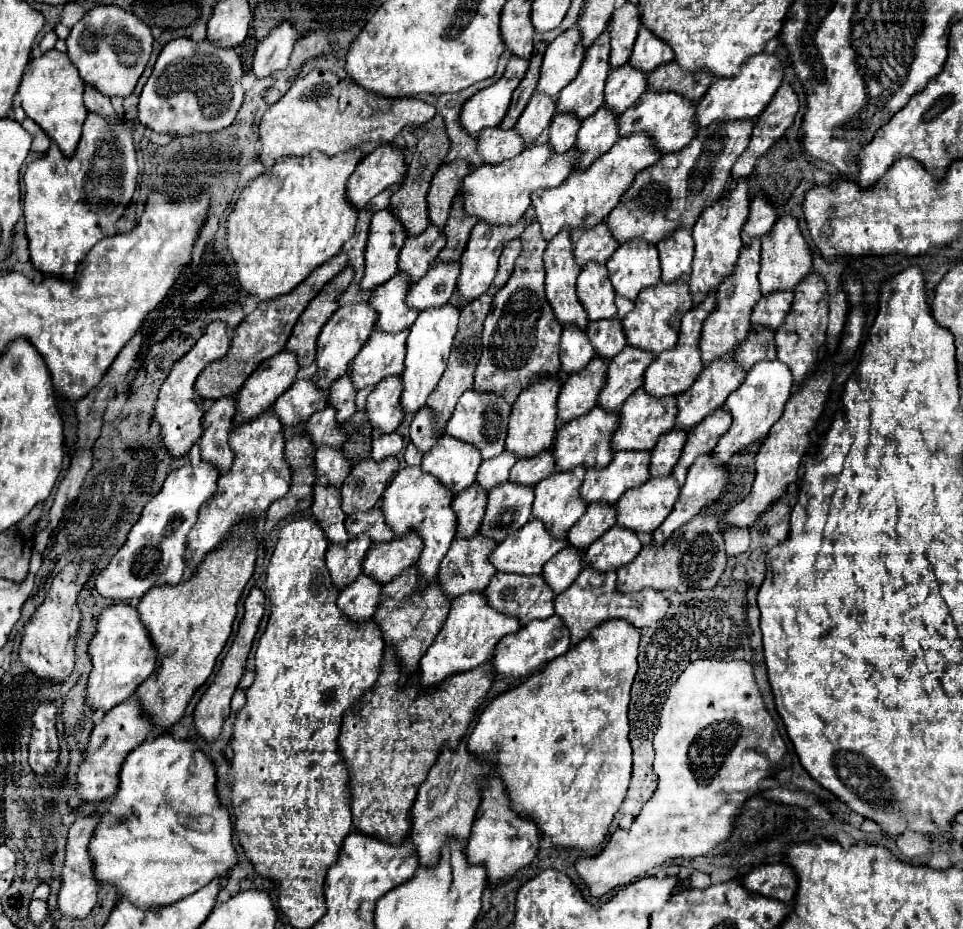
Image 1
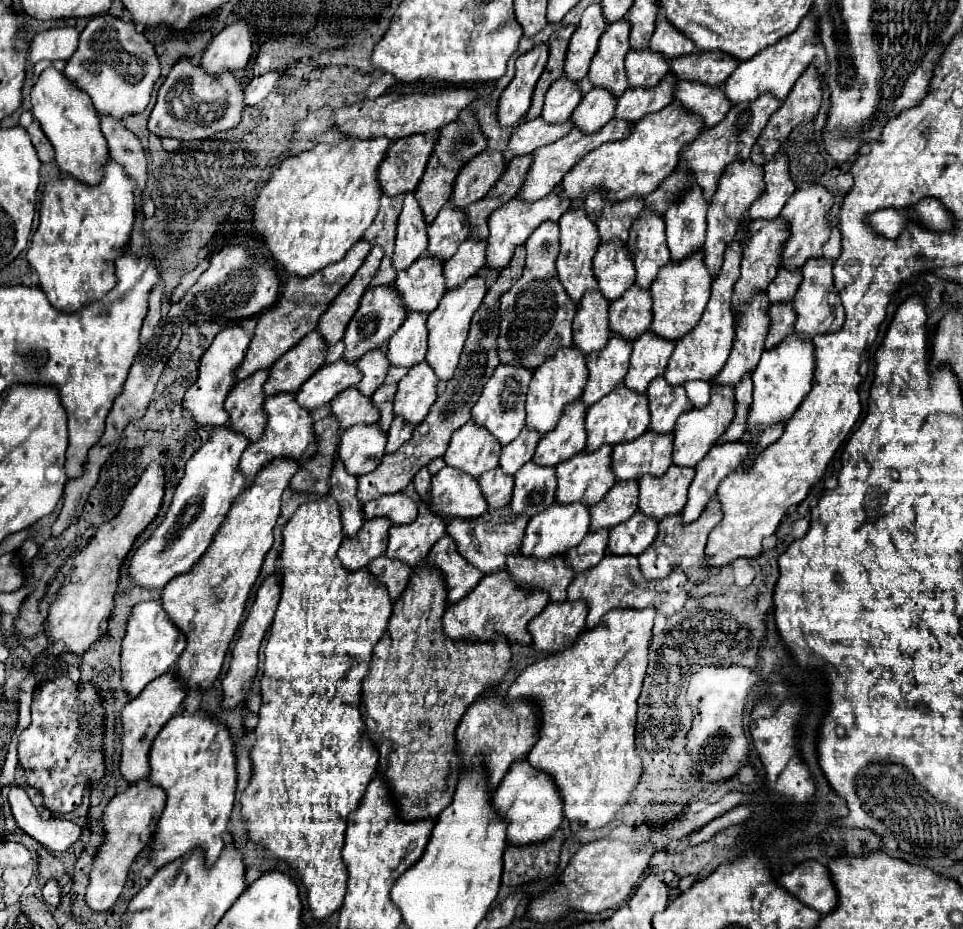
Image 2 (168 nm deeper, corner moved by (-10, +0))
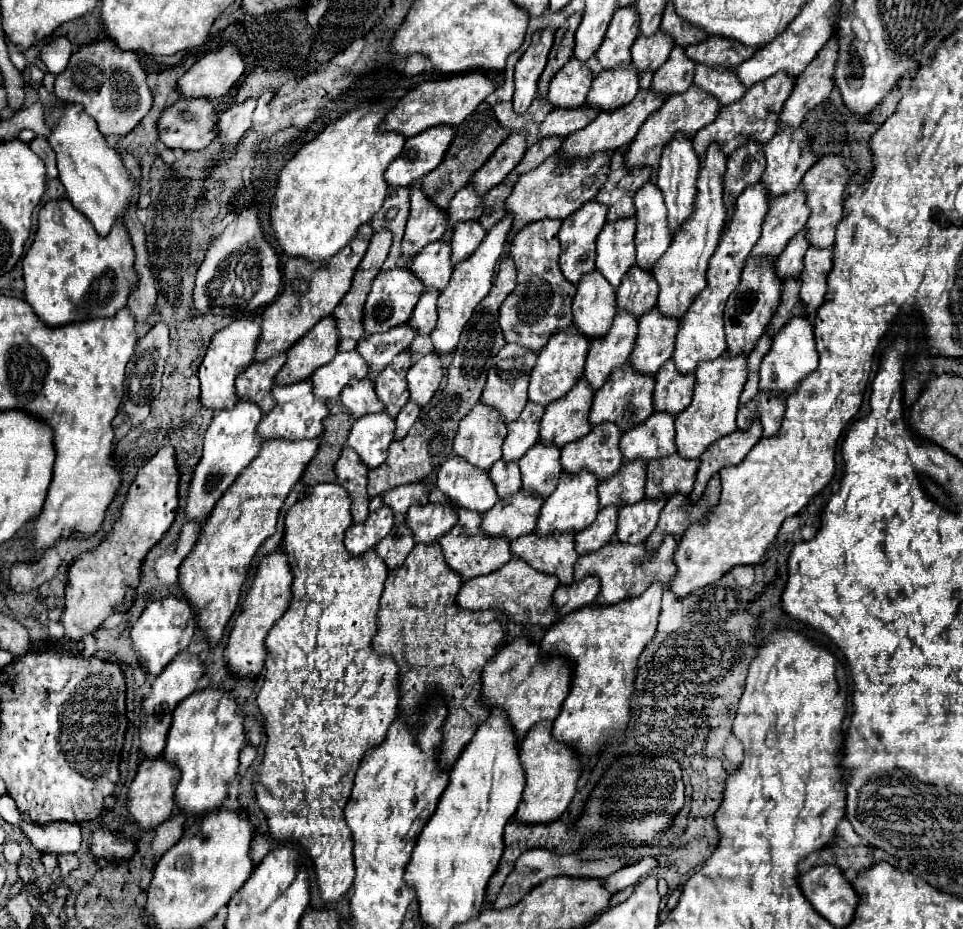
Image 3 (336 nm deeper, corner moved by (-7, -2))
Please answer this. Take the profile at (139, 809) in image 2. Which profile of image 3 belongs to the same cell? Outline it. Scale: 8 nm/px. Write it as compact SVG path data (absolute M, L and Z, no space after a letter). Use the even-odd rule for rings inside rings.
M163 756L143 760L137 776L129 788L129 812L133 820L141 826L141 830L153 830L167 818L171 818L175 810L175 788L179 782L179 768L167 762Z

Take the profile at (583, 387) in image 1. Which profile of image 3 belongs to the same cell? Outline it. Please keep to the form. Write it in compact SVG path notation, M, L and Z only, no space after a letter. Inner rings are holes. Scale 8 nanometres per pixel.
M619 310L611 330L601 338L591 340L585 364L585 380L595 390L603 386L613 368L629 360L635 346L635 336L637 336L637 318L625 310Z

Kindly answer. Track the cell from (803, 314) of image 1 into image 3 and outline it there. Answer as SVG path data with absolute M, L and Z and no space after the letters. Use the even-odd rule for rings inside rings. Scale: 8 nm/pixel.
M809 246L805 258L805 268L801 272L801 300L805 302L807 312L815 312L823 304L827 292L827 274L833 266L833 248L815 248Z

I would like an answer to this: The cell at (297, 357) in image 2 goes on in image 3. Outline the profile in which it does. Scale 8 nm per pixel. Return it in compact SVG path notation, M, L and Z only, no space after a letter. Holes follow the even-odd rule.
M327 316L307 332L293 348L287 350L285 368L277 374L275 384L289 384L287 372L291 372L291 382L307 380L319 366L333 360L339 346L339 334L335 328L335 318Z

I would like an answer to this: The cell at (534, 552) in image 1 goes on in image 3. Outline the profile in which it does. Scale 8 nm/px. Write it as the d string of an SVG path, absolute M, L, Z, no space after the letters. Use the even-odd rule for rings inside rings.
M583 470L583 472L577 472L577 474L563 472L555 492L545 500L545 504L541 508L541 516L539 516L535 532L537 534L547 534L547 532L555 532L555 530L561 530L561 532L575 530L575 532L579 532L583 528L587 528L599 512L597 484L599 484L597 476L589 470Z

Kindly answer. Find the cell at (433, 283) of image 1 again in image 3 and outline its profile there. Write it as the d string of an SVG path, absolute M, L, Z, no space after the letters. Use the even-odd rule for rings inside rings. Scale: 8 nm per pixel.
M467 220L467 222L459 222L453 228L453 238L451 238L451 248L453 248L453 256L451 262L457 264L461 260L465 260L465 256L471 256L471 252L477 248L477 244L483 240L485 230L481 228L481 224L477 220Z

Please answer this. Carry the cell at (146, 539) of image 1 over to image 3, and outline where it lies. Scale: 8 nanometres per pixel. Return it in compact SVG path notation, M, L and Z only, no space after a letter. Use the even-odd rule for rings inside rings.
M241 398L233 408L215 412L203 444L203 458L195 468L191 486L189 486L189 498L185 508L185 520L187 522L199 522L203 524L209 518L209 512L213 510L215 502L223 496L223 492L231 486L231 482L241 474L243 468L251 464L251 460L259 454L261 438L257 434L257 424L263 416L263 410L257 402L249 398Z

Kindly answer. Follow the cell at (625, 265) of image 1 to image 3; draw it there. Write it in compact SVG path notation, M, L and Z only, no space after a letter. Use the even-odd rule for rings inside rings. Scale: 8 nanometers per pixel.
M647 182L635 194L637 216L637 264L641 268L653 268L653 264L671 246L671 230L667 224L667 208L663 196L653 182Z

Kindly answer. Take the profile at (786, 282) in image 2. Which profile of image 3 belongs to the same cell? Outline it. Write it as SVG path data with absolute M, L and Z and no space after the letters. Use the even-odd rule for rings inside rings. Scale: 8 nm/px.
M803 228L801 232L797 232L791 238L791 242L787 244L787 248L777 258L777 274L779 274L779 278L799 276L801 274L801 270L803 270L803 256L805 256L807 248L811 246L811 244L807 244L809 240L805 236L807 236L807 232Z

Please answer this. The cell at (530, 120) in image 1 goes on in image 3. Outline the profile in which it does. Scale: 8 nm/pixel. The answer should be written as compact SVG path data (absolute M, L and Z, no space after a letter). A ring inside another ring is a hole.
M571 58L551 80L547 98L553 106L579 108L585 104L589 88L593 84L593 72L587 62Z

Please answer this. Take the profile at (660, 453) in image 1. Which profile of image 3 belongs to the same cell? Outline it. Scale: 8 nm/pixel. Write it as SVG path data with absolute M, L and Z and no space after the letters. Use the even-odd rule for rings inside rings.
M719 356L715 360L701 362L695 370L695 394L691 404L675 416L677 428L677 452L683 458L699 458L715 440L737 430L735 416L739 408L739 396L747 380L747 356Z

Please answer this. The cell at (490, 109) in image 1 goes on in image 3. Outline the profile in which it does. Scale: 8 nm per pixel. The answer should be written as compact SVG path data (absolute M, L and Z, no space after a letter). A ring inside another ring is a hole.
M543 28L533 34L533 42L527 48L527 52L519 58L515 66L515 96L513 96L513 108L517 114L523 114L535 94L537 94L537 80L547 64L547 54L553 46L555 28Z

